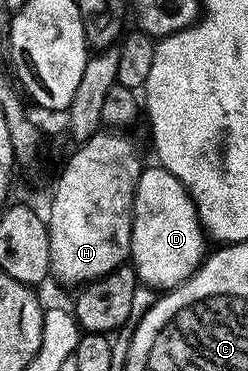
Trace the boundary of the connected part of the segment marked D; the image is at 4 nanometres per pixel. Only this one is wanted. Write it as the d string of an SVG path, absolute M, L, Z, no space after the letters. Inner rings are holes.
M143 167L138 179L138 189L134 192L134 206L130 213L132 242L130 243L129 263L143 285L155 290L169 290L184 283L201 266L208 252L208 247L206 248L208 237L202 230L198 211L188 190L166 168L153 167Z

